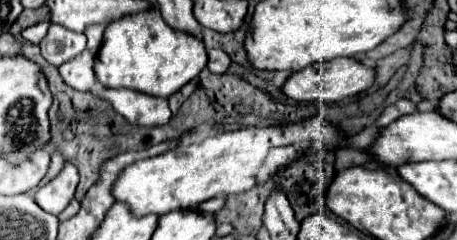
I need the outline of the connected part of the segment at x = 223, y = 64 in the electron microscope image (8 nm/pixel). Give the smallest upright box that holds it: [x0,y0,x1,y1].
[207,50,231,74]

